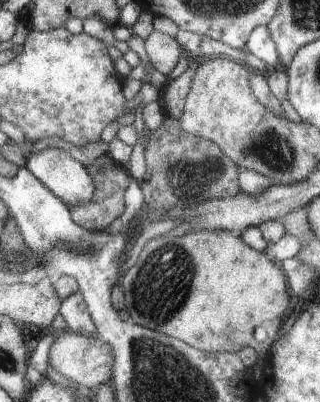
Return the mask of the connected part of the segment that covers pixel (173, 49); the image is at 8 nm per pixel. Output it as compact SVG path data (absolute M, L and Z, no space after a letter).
M156 30L145 39L144 45L154 69L166 77L176 67L180 54L183 53L175 37L164 35Z

